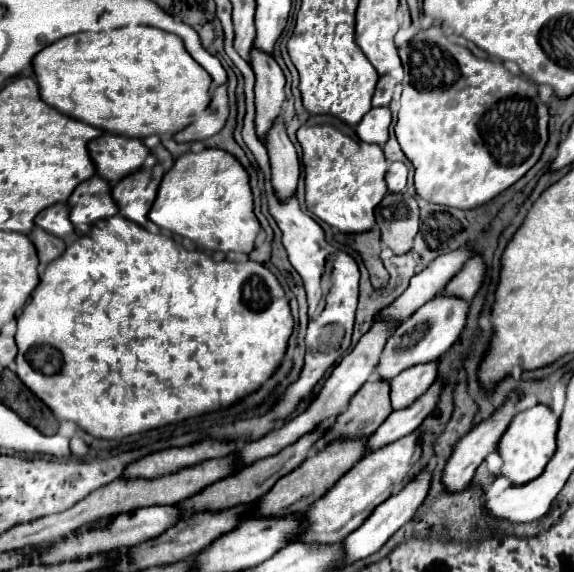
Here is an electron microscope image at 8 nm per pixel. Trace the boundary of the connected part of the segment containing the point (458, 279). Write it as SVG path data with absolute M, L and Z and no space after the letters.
M478 254L450 280L448 290L444 290L444 294L450 294L450 296L456 294L470 302L482 288L484 276L486 276L486 264L484 264L484 258Z

